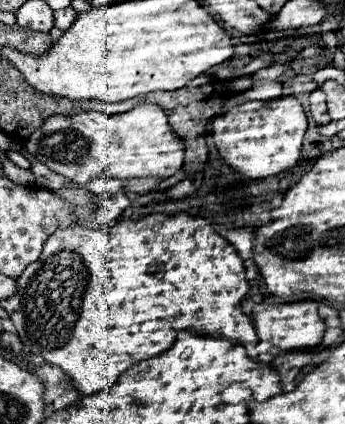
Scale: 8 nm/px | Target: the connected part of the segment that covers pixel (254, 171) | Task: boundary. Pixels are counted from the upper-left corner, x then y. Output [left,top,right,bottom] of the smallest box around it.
[212,95,306,179]

